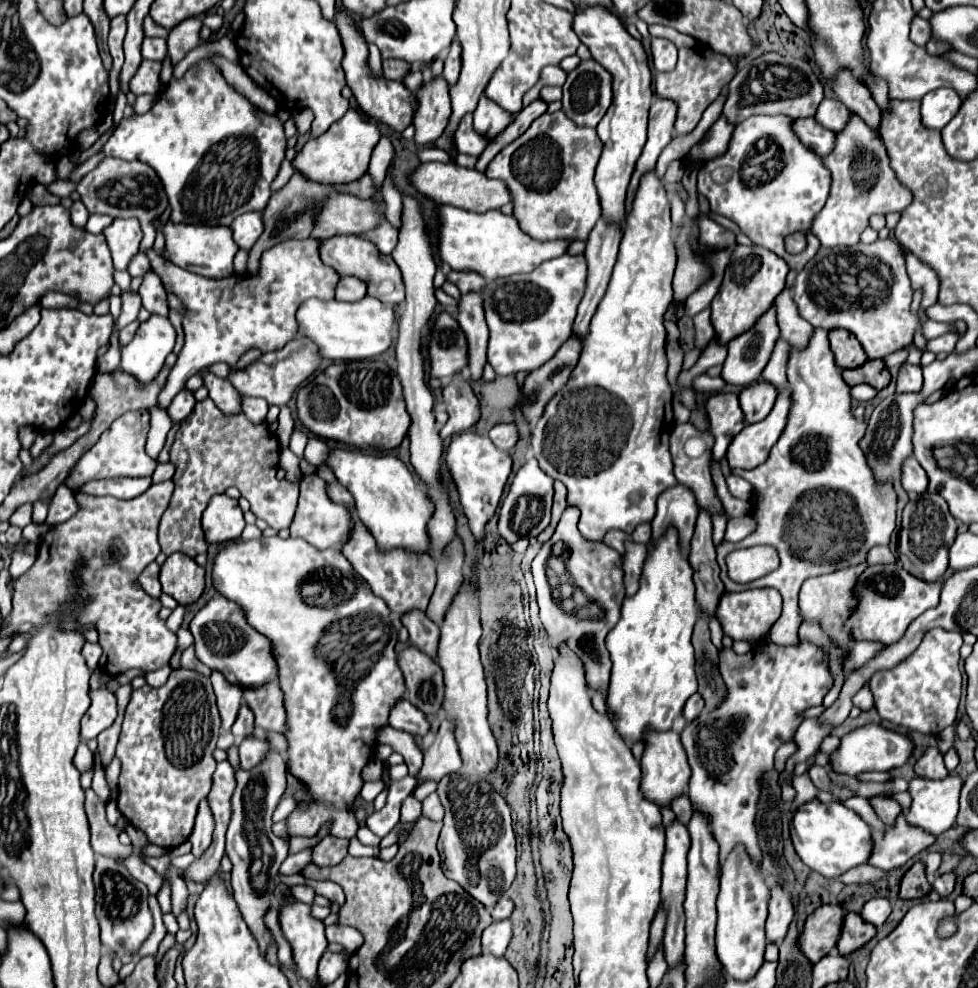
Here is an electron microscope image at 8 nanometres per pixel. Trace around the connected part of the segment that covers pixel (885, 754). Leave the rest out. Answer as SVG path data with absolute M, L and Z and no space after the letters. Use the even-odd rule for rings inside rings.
M865 725L843 735L841 747L829 755L829 763L835 771L855 777L863 771L891 771L895 767L903 767L911 759L913 749L915 749L915 743L909 735L879 727L879 725Z

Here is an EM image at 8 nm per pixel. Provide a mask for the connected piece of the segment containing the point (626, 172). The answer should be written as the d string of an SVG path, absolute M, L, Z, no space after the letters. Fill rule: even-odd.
M575 5L573 15L573 31L591 51L591 57L601 63L613 75L613 105L597 125L597 135L603 141L603 155L597 165L595 185L601 197L603 215L609 221L623 223L623 199L627 195L629 179L635 169L635 163L645 145L647 133L647 113L651 107L653 91L651 91L651 71L647 65L647 55L643 51L641 41L631 37L625 25L615 17L607 7L587 7L581 9Z

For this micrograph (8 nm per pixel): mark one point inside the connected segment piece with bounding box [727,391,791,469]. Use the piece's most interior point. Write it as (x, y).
(751, 447)

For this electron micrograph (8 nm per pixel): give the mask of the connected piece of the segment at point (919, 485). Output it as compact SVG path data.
M915 457L907 459L907 463L903 463L903 479L901 485L907 493L917 493L921 495L923 491L927 491L929 487L929 479L927 473L923 471L923 467L919 465L919 461Z

